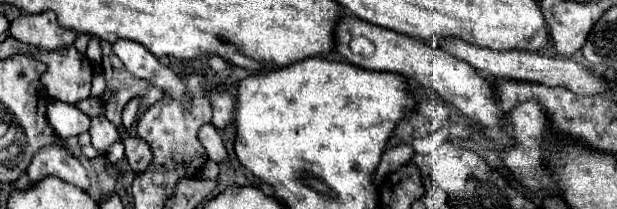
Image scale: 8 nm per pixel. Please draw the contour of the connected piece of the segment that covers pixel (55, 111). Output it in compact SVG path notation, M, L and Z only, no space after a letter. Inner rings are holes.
M50 102L48 122L62 138L78 136L90 128L90 118L80 108L64 102Z

